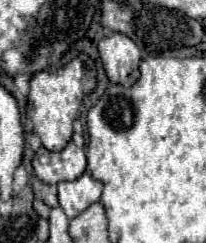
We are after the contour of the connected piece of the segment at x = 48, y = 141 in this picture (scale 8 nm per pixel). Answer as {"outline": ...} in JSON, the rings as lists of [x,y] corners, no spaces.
{"outline":[[[78,54],[64,68],[56,72],[36,72],[30,78],[30,94],[28,94],[28,116],[34,124],[34,132],[40,136],[44,148],[62,150],[72,138],[72,124],[78,116],[78,108],[84,96],[92,94],[98,86],[96,80],[96,64],[90,56]]]}

